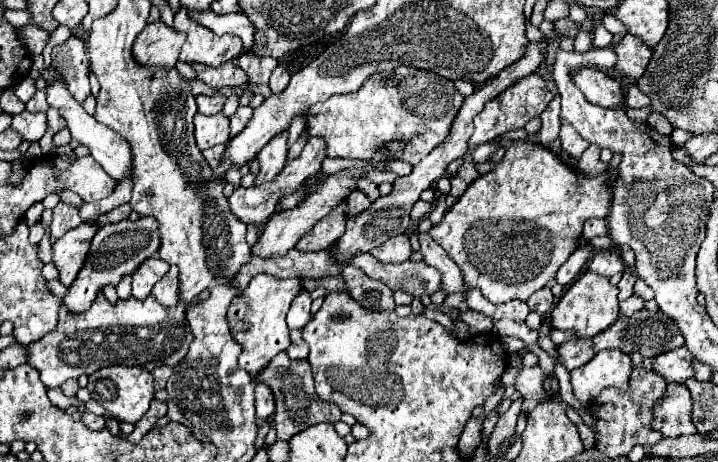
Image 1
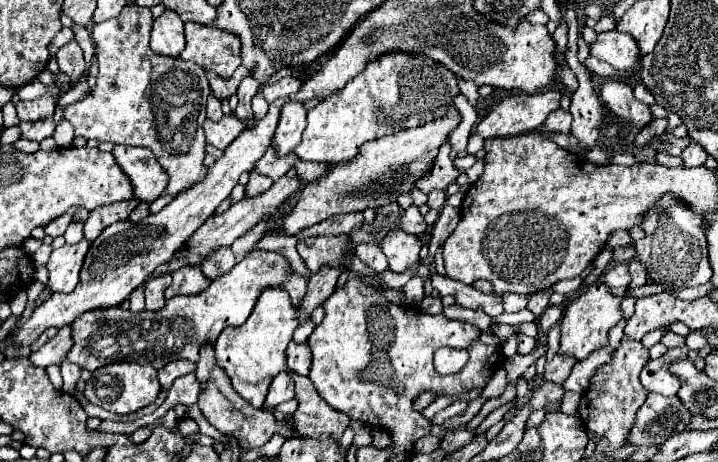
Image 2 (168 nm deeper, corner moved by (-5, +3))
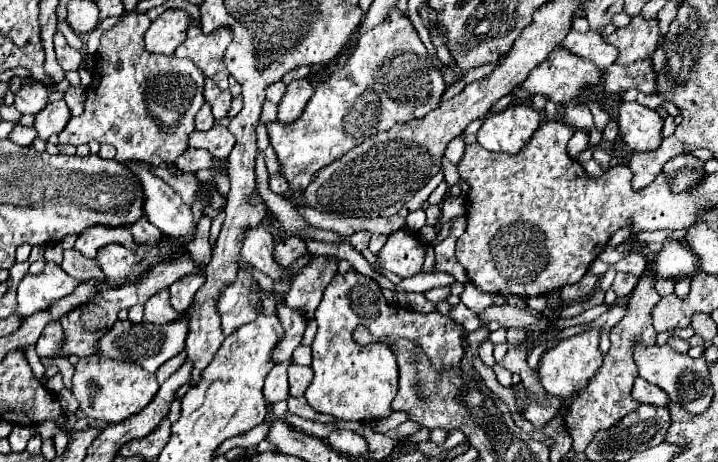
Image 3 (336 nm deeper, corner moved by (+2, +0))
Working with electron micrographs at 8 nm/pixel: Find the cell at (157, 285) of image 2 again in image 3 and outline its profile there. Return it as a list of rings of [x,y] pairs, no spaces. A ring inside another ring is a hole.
[[[162,289],[160,293],[156,293],[154,297],[150,297],[150,301],[146,301],[144,305],[144,321],[146,323],[156,323],[156,325],[166,325],[168,321],[178,321],[178,317],[182,313],[174,311],[170,305],[170,295],[168,289]]]

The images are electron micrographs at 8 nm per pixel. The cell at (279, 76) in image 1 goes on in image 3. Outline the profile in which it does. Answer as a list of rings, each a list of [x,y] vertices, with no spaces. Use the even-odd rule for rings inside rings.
[[[276,81],[274,85],[268,85],[266,87],[266,101],[272,101],[272,103],[280,103],[280,99],[284,97],[284,93],[286,93],[286,85],[284,85],[284,81]]]

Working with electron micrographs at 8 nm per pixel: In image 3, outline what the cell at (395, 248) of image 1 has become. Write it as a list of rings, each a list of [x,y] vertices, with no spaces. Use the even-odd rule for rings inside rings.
[[[410,229],[394,231],[386,245],[380,249],[380,265],[402,279],[422,273],[422,263],[426,255],[426,245],[420,235]]]

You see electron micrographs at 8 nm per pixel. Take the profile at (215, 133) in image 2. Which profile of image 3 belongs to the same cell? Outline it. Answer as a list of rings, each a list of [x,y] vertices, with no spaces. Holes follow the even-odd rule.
[[[214,125],[210,131],[194,131],[188,141],[188,145],[194,149],[210,151],[214,159],[226,159],[234,143],[234,135],[222,125]]]

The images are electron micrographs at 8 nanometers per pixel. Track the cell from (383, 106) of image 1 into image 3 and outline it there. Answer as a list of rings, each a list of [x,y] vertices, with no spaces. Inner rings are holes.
[[[392,9],[382,25],[376,25],[374,29],[360,33],[344,67],[336,69],[326,81],[320,81],[316,85],[316,91],[308,101],[304,113],[294,123],[284,125],[274,121],[266,125],[272,149],[280,163],[280,173],[286,177],[290,191],[302,193],[310,185],[310,179],[314,179],[322,167],[330,165],[332,161],[348,153],[354,145],[360,145],[366,137],[374,137],[380,131],[394,127],[396,123],[422,119],[426,113],[440,105],[444,89],[446,83],[442,79],[442,73],[430,65],[428,51],[420,41],[416,29],[412,27],[410,19],[406,19],[400,11]]]

